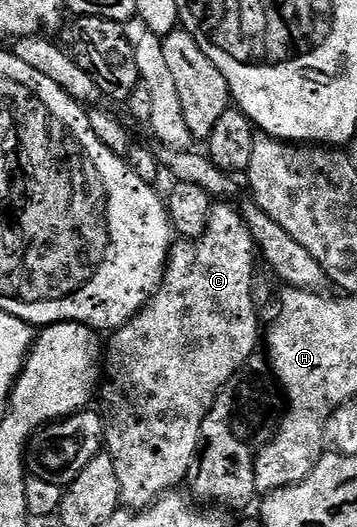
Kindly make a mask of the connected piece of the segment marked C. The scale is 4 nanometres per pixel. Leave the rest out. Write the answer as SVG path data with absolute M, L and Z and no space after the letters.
M217 201L210 206L209 209L209 224L207 225L207 229L201 234L198 239L192 241L177 241L174 242L173 246L169 249L169 260L165 263L165 272L163 273L163 277L161 278L161 283L157 286L157 292L152 295L151 298L147 300L145 303L145 308L142 309L141 312L138 313L137 316L133 319L129 319L123 324L123 326L118 327L116 331L112 332L108 336L107 346L103 351L103 382L99 387L99 403L101 399L101 407L100 410L103 412L103 418L105 420L105 441L103 444L104 450L111 457L111 461L115 461L115 474L119 476L119 493L121 494L122 504L126 508L129 509L147 509L151 504L157 502L158 499L161 498L162 495L172 492L174 489L180 488L177 487L186 482L189 478L189 470L191 469L191 465L193 464L193 458L195 457L195 453L197 452L197 442L199 441L199 437L201 436L201 426L203 425L203 421L207 417L207 413L213 407L213 402L216 401L217 395L223 388L227 386L227 384L231 381L231 377L235 377L235 373L237 370L246 363L251 358L254 358L255 352L253 351L257 347L257 303L253 300L253 262L258 262L259 255L255 250L255 244L253 238L251 237L251 233L247 229L245 225L245 219L242 217L240 210L236 206L232 207L232 202L229 201Z

